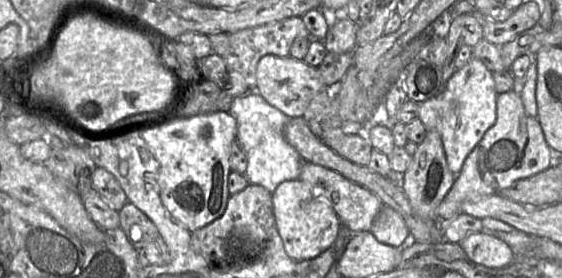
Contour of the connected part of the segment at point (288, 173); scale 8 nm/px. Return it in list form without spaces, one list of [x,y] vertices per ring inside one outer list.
[[[250,90],[233,98],[229,112],[237,121],[237,138],[247,155],[244,175],[250,184],[261,185],[273,193],[280,183],[299,179],[304,162],[285,139],[287,119],[283,112],[270,105],[257,91]]]

